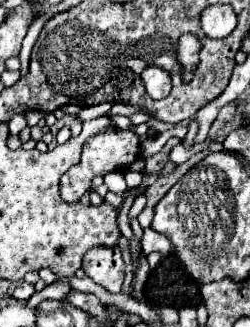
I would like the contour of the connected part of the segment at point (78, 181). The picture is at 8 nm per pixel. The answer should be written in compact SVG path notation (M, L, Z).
M108 129L106 133L94 135L90 137L84 147L82 147L82 157L80 163L70 167L62 179L60 179L60 195L64 201L68 203L76 203L80 201L80 197L90 191L90 181L94 175L106 175L108 171L118 171L118 169L126 169L140 153L140 145L138 145L138 135L134 135L132 131L120 131L120 129Z

